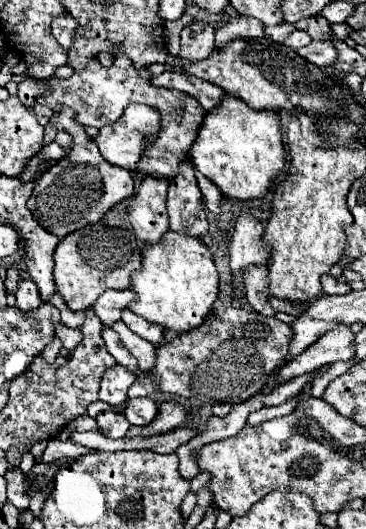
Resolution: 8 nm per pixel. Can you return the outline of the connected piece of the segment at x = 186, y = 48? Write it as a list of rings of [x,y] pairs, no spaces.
[[[194,19],[182,29],[182,49],[180,57],[190,57],[192,61],[206,59],[214,49],[214,27],[208,21]]]

